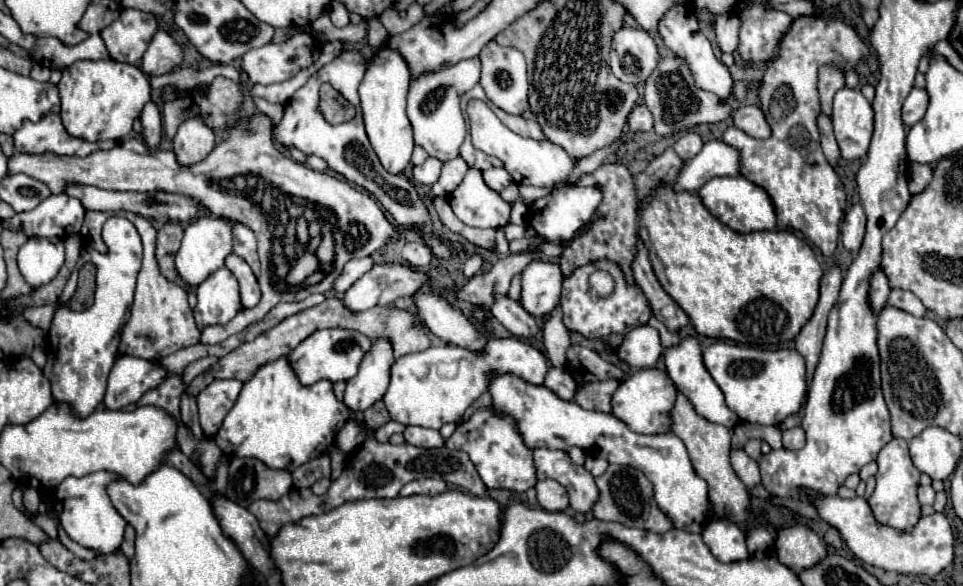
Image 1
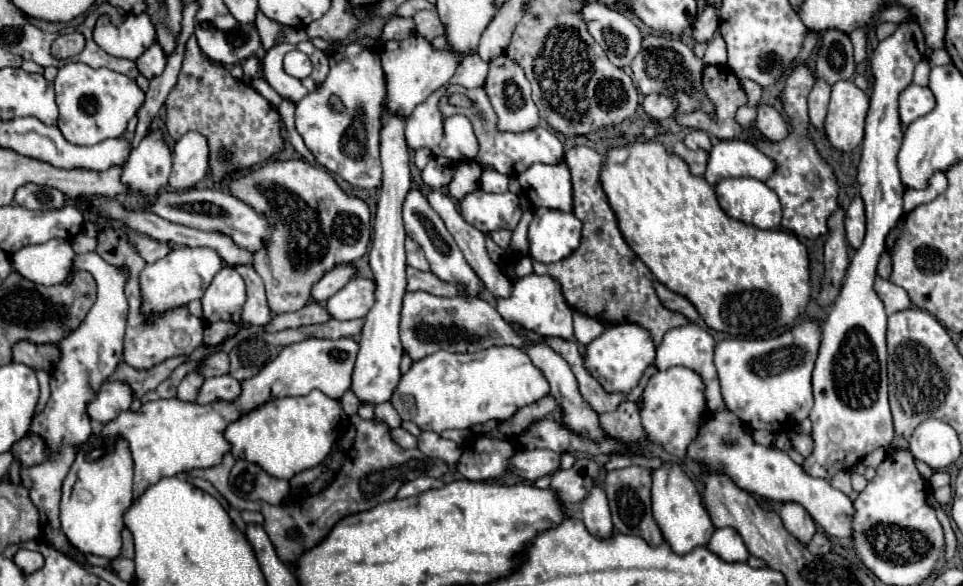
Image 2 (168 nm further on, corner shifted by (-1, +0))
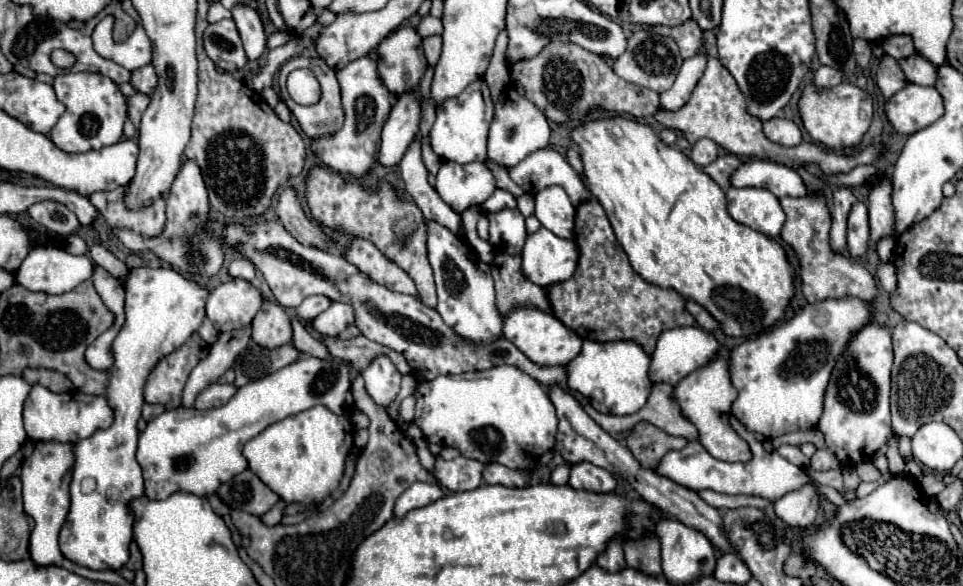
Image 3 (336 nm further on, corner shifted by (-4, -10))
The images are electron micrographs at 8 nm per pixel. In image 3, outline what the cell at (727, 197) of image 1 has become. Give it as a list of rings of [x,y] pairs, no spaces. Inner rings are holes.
[[[731,187],[727,191],[727,211],[735,221],[765,233],[767,237],[777,237],[785,223],[779,199],[767,189]]]

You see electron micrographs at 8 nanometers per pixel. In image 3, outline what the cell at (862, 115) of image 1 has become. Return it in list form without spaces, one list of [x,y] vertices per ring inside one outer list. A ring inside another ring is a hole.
[[[843,81],[833,89],[817,91],[815,85],[807,85],[799,99],[799,111],[805,129],[809,135],[833,151],[843,151],[857,147],[867,133],[873,119],[873,101],[867,91],[861,91],[857,85]]]

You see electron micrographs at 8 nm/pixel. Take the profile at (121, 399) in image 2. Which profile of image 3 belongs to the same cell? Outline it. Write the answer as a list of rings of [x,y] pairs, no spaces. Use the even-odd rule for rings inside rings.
[[[33,385],[25,409],[23,409],[23,421],[25,431],[29,439],[35,441],[81,441],[85,437],[91,437],[99,429],[109,429],[115,419],[115,413],[105,397],[85,395],[79,391],[71,393],[53,393],[41,385]]]

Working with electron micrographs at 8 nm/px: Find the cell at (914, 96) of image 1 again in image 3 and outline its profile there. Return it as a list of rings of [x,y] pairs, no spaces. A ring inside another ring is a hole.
[[[909,83],[885,103],[885,115],[897,133],[911,135],[943,115],[943,99],[935,87]]]

